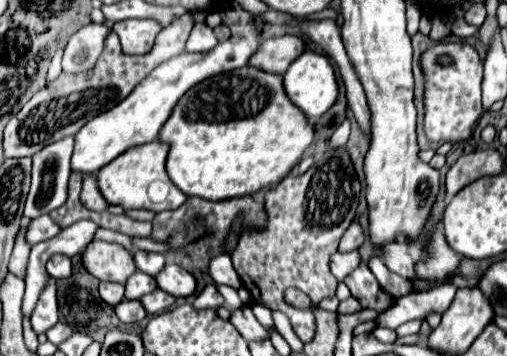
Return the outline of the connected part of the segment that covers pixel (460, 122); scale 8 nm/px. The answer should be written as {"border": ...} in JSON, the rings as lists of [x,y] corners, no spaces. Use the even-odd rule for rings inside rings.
{"border":[[[440,41],[422,53],[420,69],[424,77],[424,135],[430,141],[450,143],[450,145],[470,139],[470,131],[476,119],[484,111],[482,101],[480,101],[482,59],[478,51],[466,41],[460,41],[460,43]],[[444,53],[454,59],[452,67],[436,65],[436,57]]]}

